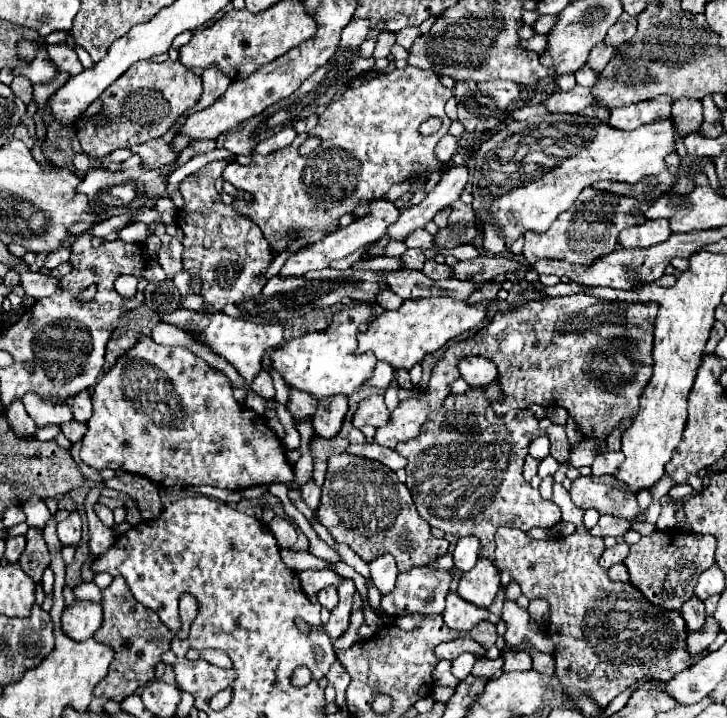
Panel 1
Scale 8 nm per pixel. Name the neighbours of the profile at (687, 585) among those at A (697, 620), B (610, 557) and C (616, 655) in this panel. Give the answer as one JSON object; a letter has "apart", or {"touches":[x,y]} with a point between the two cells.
{"A":{"touches":[685,603]},"B":{"touches":[626,554]},"C":{"touches":[649,601]}}

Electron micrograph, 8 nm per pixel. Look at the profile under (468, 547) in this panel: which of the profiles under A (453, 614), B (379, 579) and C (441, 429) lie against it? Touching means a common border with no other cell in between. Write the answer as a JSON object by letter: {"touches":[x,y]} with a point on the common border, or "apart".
{"A":"apart","B":"apart","C":{"touches":[478,541]}}

